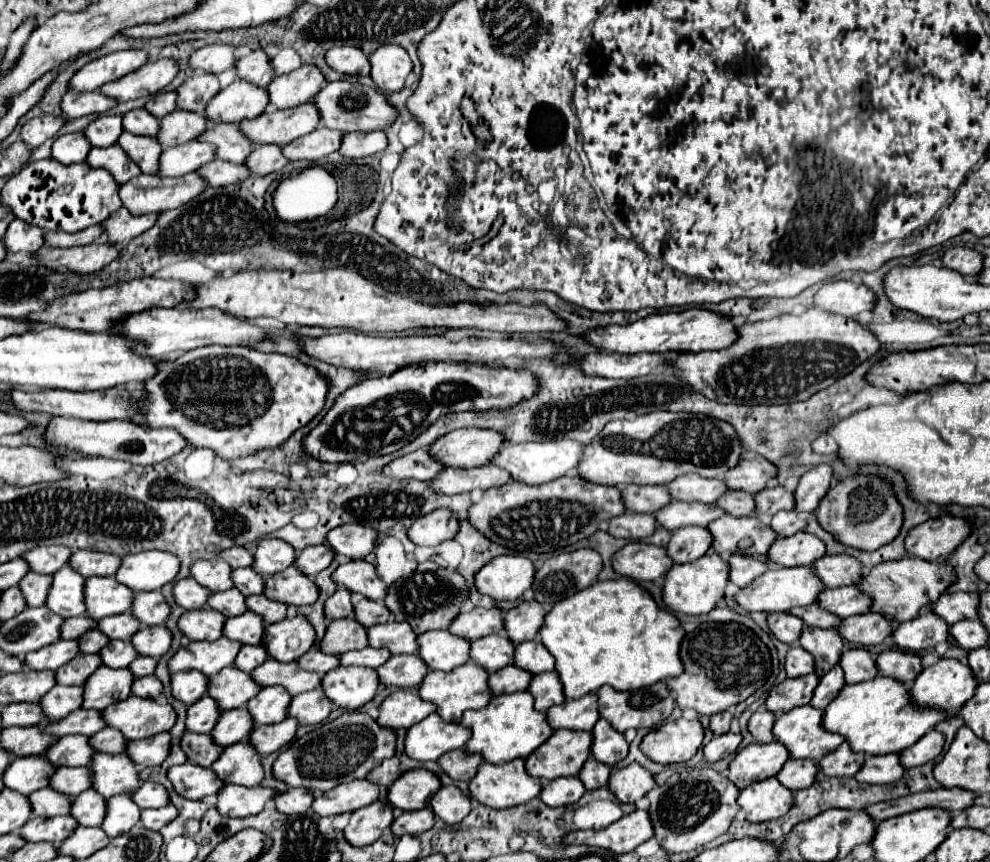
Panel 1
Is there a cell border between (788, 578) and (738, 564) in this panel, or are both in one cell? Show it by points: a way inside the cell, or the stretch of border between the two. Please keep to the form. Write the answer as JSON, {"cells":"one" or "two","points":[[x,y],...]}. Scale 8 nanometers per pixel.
{"cells":"two","points":[[738,589],[745,588],[749,583],[757,580],[757,577],[764,575],[769,565]]}

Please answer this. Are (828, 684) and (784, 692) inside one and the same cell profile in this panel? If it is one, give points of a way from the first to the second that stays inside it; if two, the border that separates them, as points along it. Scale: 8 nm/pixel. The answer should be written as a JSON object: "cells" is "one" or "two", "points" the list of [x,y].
{"cells":"two","points":[[809,704],[809,701],[811,701],[811,699],[813,698],[813,691],[817,688],[820,678]]}

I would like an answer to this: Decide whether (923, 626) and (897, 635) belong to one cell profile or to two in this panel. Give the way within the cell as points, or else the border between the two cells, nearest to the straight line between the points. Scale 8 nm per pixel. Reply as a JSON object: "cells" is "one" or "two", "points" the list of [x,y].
{"cells":"one","points":[[910,631]]}

